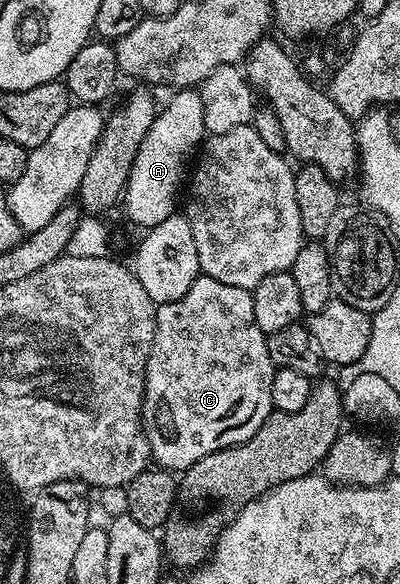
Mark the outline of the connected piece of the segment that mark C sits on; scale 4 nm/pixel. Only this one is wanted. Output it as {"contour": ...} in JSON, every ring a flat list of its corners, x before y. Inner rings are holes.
{"contour":[[199,276,189,287,181,299,170,301,158,306,155,311,155,334,153,335,153,351,149,351,149,363,145,371,145,391,143,392,143,433,147,436,147,442,151,448,151,460,156,466,172,471,186,471,193,467,205,455,213,455,213,451,228,449,234,445,245,443,265,423,265,419,273,412,271,407,271,388,273,387,273,375,275,364,269,359,269,347,267,346,267,334,257,327,257,319,253,319,253,293,250,289,241,287,229,287,229,283,217,283,212,277]]}

